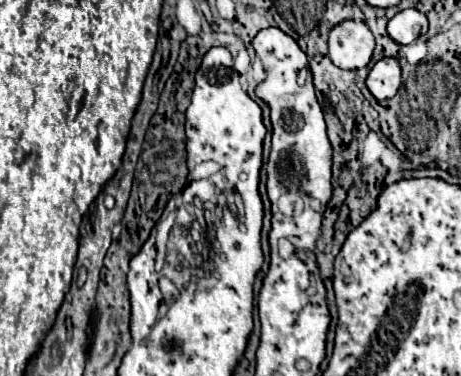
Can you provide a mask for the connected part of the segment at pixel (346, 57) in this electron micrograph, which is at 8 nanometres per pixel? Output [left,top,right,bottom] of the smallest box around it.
[329,22,375,70]

